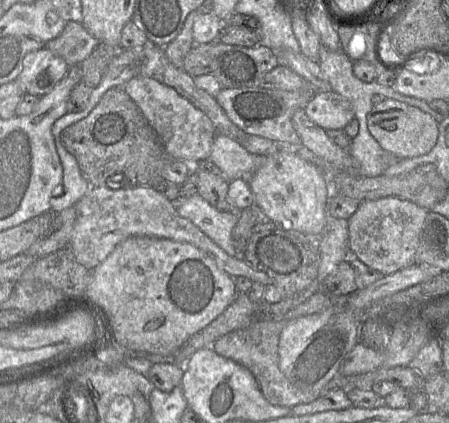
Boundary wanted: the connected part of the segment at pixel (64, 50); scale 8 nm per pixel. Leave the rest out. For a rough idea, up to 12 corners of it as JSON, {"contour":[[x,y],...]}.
{"contour":[[70,20],[45,47],[80,65],[99,42]]}

